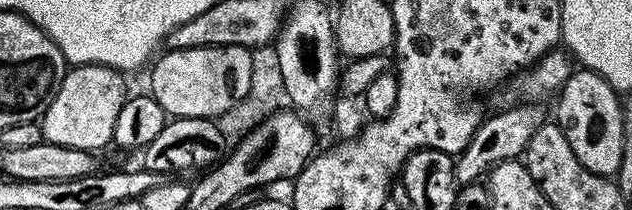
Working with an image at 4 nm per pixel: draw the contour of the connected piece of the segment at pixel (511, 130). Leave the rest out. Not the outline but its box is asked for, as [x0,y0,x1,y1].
[456,101,548,186]

